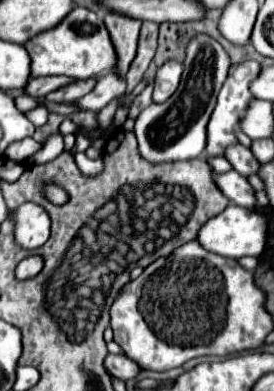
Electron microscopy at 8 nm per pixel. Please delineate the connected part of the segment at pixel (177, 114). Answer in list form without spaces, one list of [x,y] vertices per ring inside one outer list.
[[[197,35],[185,57],[185,71],[179,83],[179,89],[171,95],[169,101],[157,105],[151,103],[135,121],[135,135],[139,141],[139,151],[151,163],[167,161],[185,161],[203,155],[207,139],[207,123],[215,109],[219,89],[229,71],[229,55],[225,49],[209,35]]]

